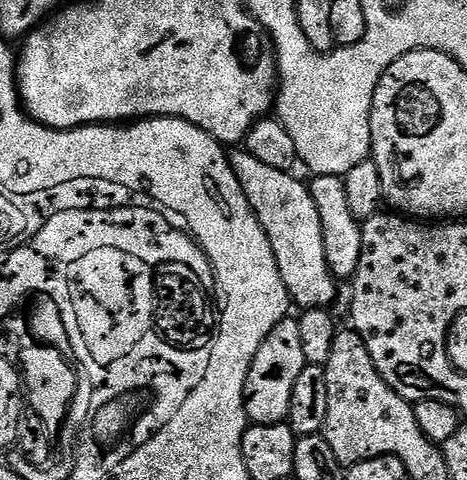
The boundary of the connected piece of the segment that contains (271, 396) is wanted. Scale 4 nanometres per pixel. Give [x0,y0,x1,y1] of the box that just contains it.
[244,316,306,425]

